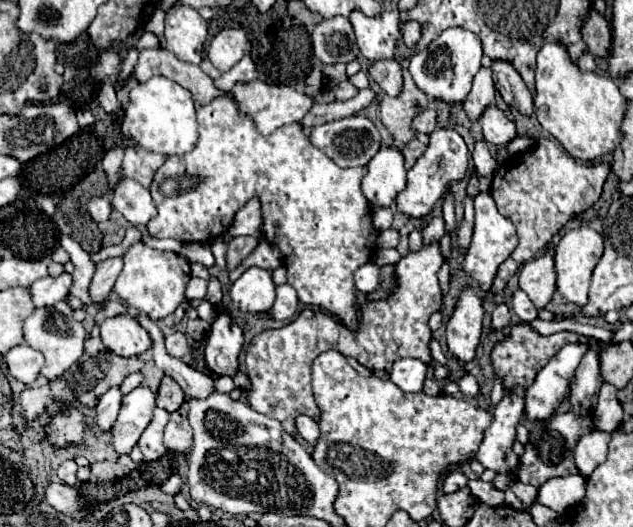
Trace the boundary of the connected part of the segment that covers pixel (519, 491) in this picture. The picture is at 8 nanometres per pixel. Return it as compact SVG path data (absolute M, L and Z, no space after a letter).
M515 481L515 483L511 485L511 491L517 495L517 499L519 499L525 507L537 503L537 487L533 487L533 485L525 485L525 483Z

